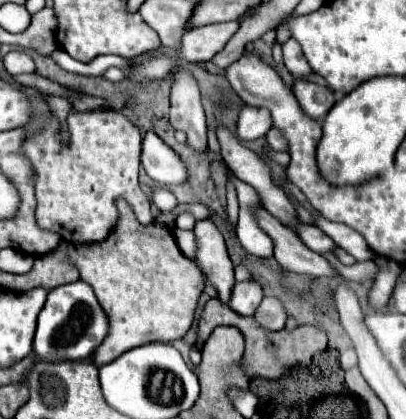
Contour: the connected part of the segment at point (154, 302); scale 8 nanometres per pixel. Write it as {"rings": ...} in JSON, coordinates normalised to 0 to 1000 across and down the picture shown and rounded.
{"rings":[[[293,477],[288,496],[298,506],[288,549],[278,549],[278,558],[268,558],[268,568],[259,578],[224,582],[180,582],[175,578],[172,582],[175,625],[195,644],[197,666],[229,683],[234,706],[244,711],[249,735],[268,759],[268,792],[224,850],[234,874],[268,869],[303,840],[337,831],[347,821],[441,811],[475,773],[475,745],[485,735],[485,716],[490,716],[495,687],[500,687],[495,644],[485,640],[485,630],[475,621],[466,621],[446,606],[421,549],[411,549],[401,535],[387,535],[387,530],[377,530],[367,539],[347,539],[328,520],[328,506],[318,501],[308,477]]]}

